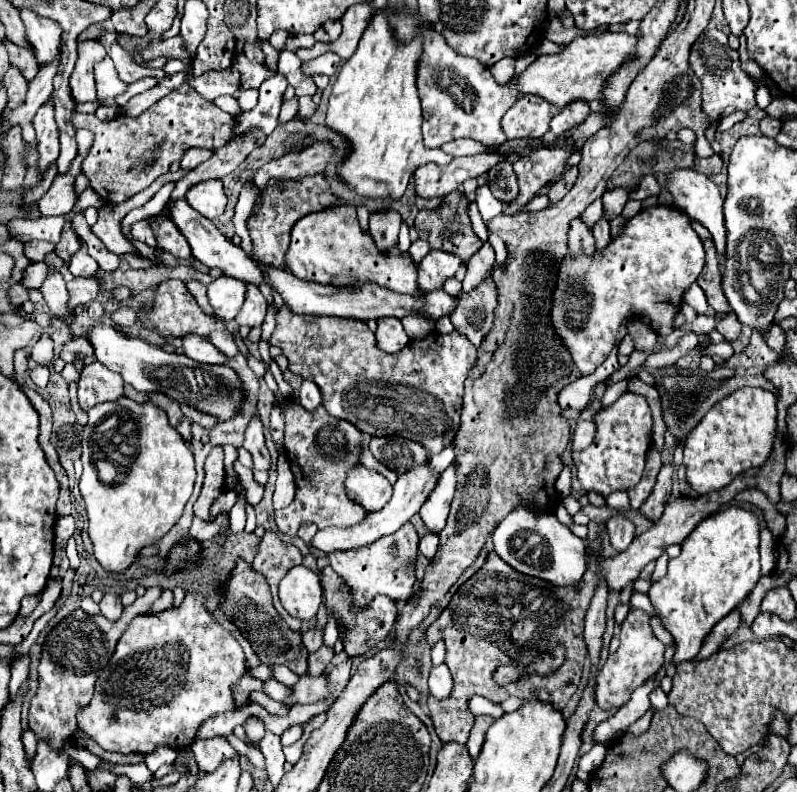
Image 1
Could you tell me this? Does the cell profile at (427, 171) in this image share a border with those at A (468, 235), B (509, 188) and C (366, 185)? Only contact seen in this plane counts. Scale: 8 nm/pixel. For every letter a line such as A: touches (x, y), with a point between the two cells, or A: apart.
A: touches (452, 192)
B: touches (497, 164)
C: touches (432, 162)

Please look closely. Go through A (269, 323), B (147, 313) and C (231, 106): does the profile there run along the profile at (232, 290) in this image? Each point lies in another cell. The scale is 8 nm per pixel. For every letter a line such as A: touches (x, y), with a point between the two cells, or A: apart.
A: apart
B: touches (221, 319)
C: apart

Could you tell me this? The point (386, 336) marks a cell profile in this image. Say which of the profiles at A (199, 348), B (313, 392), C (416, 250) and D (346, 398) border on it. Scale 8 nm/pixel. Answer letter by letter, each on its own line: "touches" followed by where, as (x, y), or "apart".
A: apart
B: apart
C: apart
D: touches (385, 351)

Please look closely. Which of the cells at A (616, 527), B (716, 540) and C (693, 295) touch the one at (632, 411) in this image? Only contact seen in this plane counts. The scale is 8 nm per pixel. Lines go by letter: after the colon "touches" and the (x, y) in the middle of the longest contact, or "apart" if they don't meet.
A: apart
B: apart
C: apart

